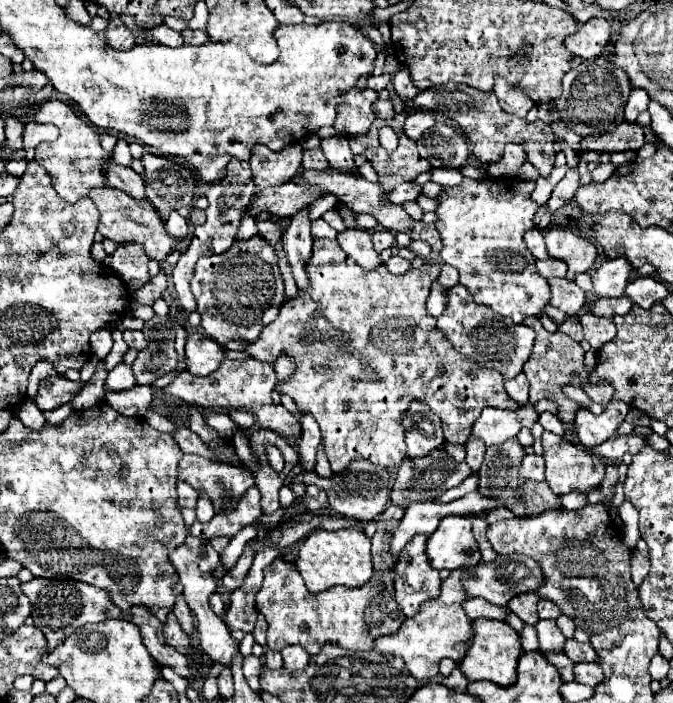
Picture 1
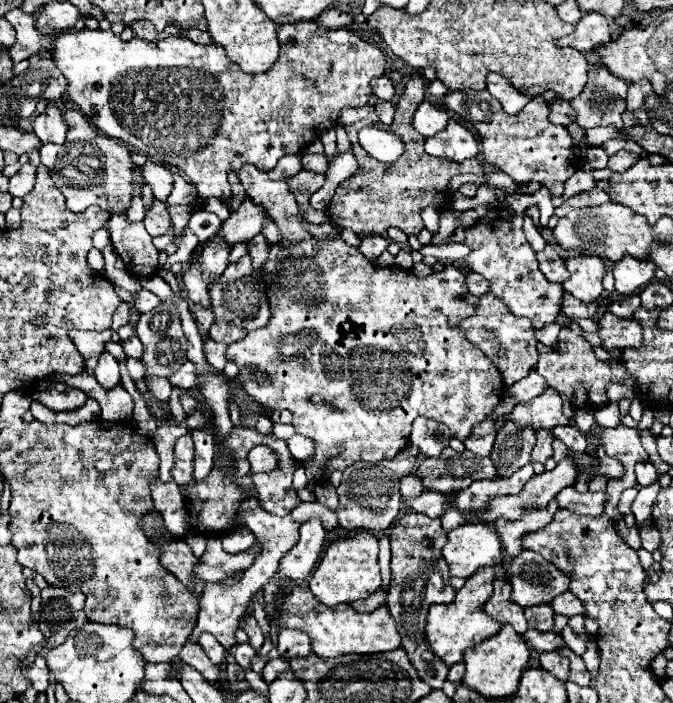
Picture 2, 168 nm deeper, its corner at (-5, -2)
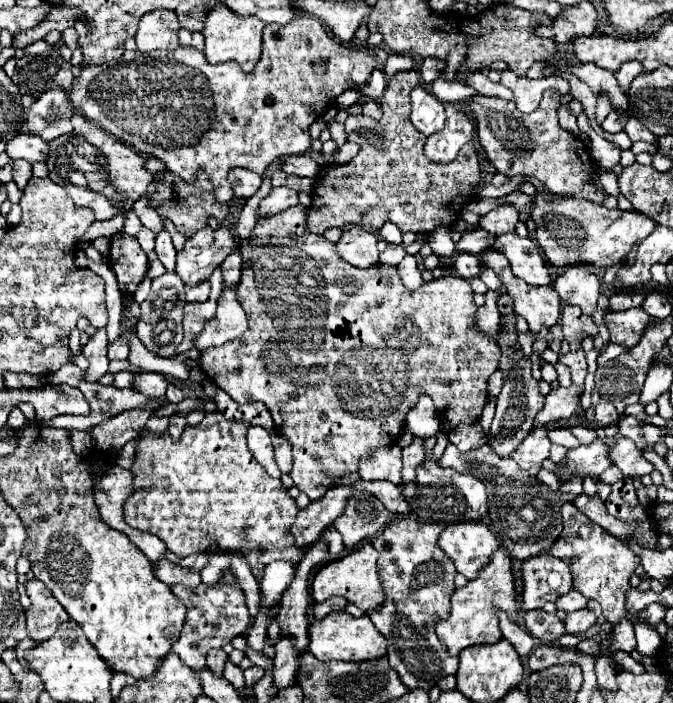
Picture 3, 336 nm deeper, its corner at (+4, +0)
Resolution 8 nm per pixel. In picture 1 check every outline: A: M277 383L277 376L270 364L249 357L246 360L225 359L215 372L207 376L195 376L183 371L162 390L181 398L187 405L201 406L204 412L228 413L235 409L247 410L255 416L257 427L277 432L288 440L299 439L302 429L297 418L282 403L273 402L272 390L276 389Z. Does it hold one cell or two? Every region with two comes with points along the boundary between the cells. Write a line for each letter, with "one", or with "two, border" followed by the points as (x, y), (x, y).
A: one

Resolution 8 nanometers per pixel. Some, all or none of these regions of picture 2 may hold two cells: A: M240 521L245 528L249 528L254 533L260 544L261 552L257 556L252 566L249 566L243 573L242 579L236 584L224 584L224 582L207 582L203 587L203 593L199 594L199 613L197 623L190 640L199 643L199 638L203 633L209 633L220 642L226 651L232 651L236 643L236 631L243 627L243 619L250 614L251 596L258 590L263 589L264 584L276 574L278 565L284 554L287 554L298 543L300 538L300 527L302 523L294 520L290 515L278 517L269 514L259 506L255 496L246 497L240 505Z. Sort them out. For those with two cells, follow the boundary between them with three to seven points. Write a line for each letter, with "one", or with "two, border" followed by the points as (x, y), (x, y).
A: one

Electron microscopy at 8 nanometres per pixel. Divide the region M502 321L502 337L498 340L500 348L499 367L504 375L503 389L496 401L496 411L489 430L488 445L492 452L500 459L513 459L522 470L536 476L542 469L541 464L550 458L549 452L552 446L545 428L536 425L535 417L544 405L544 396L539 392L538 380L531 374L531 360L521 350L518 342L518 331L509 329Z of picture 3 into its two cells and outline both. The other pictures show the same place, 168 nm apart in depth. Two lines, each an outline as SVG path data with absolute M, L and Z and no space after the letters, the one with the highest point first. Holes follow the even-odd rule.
M502 321L502 337L498 340L500 348L499 367L504 375L503 389L496 401L496 411L489 430L488 445L492 452L500 459L511 459L515 450L527 438L527 435L536 428L535 417L544 405L544 396L539 392L538 380L531 374L531 360L521 350L518 342L518 331L509 329Z
M536 426L527 438L519 444L511 455L511 459L520 466L522 470L527 470L529 474L536 476L542 469L541 464L545 459L550 458L549 452L552 446L551 439L547 435L548 430Z

